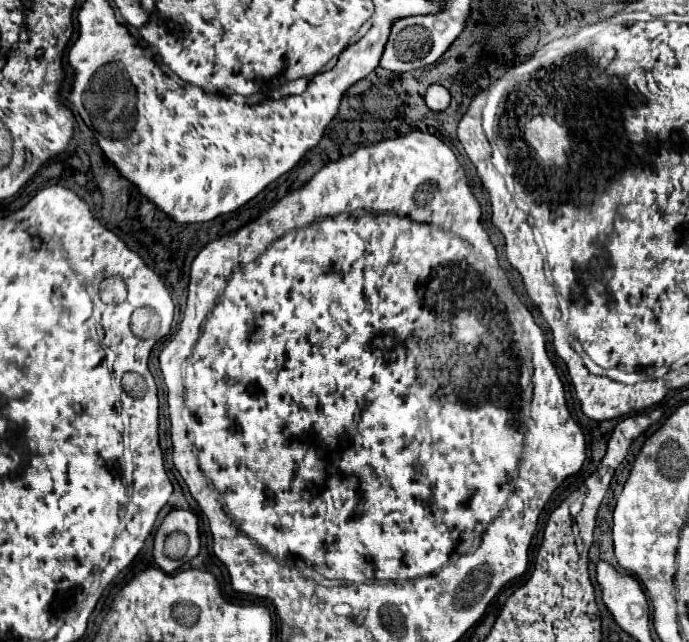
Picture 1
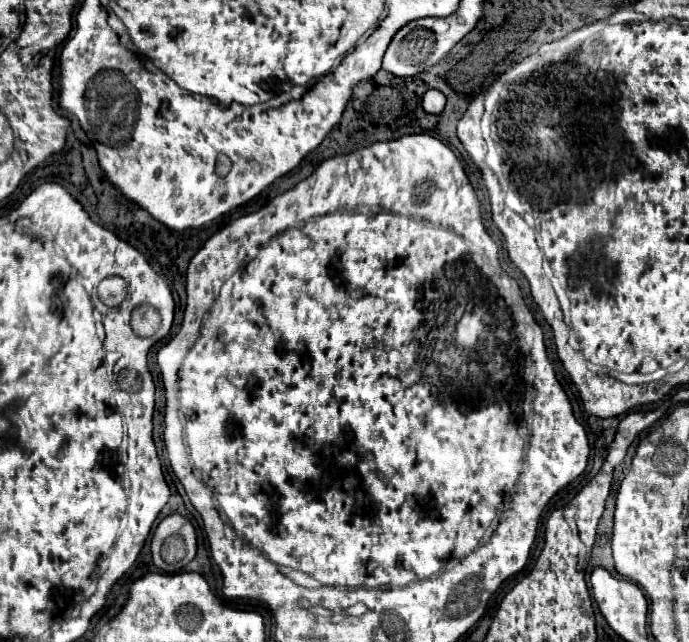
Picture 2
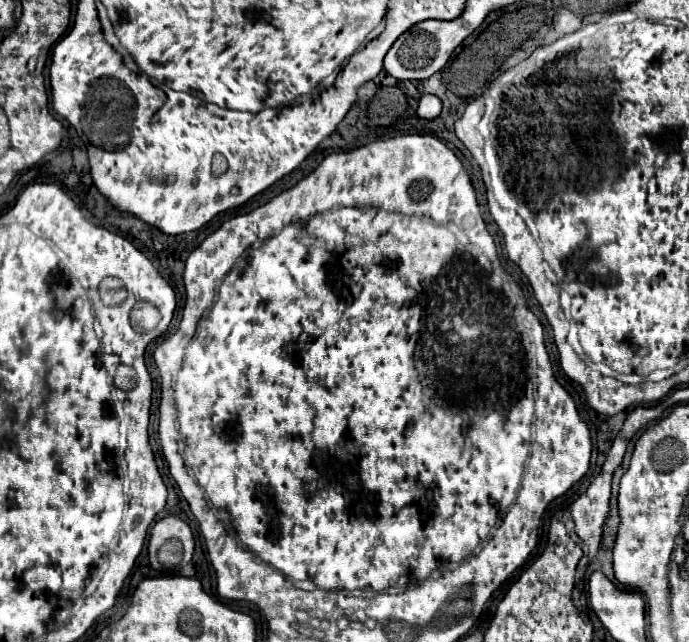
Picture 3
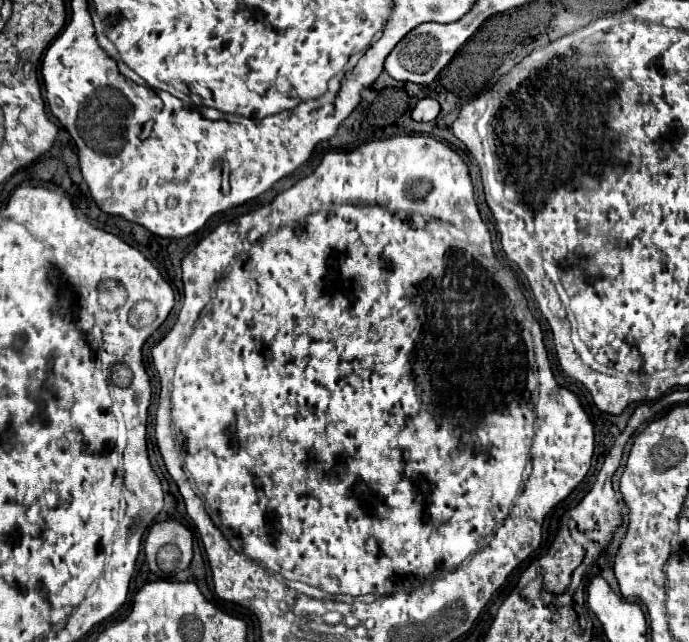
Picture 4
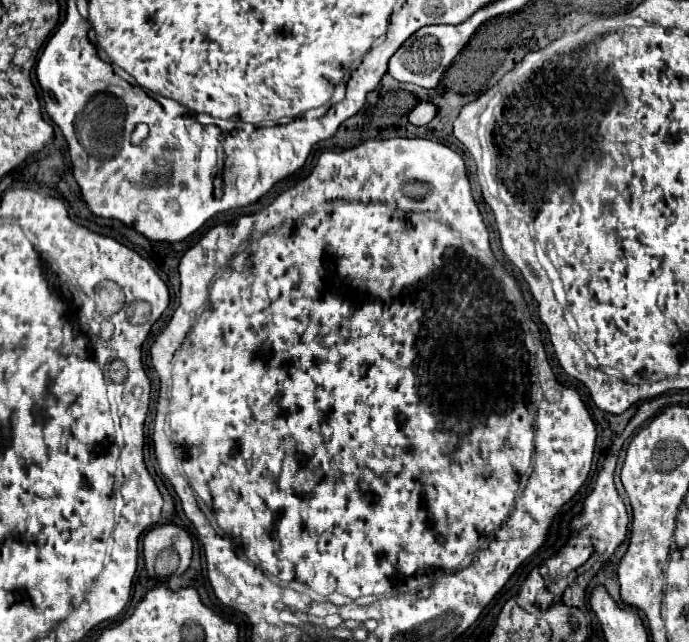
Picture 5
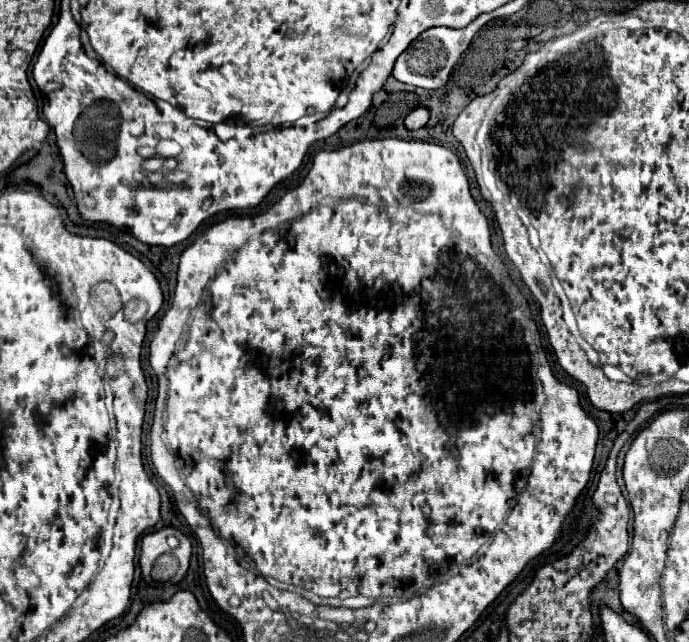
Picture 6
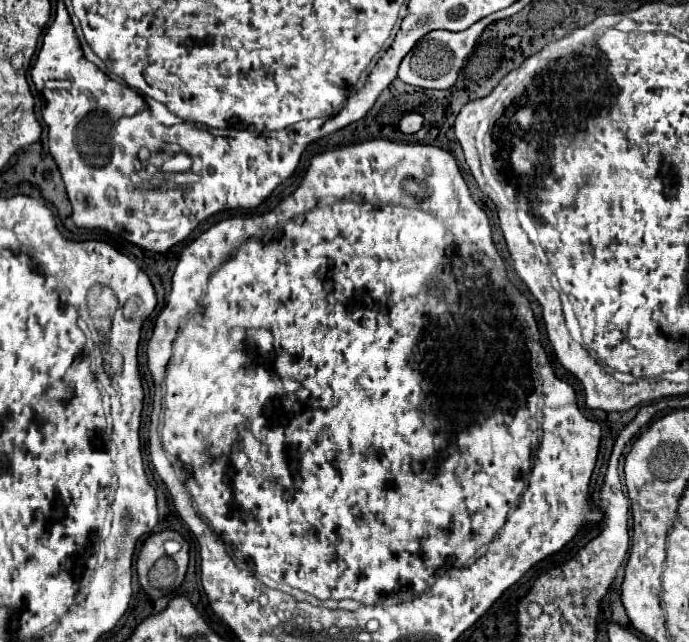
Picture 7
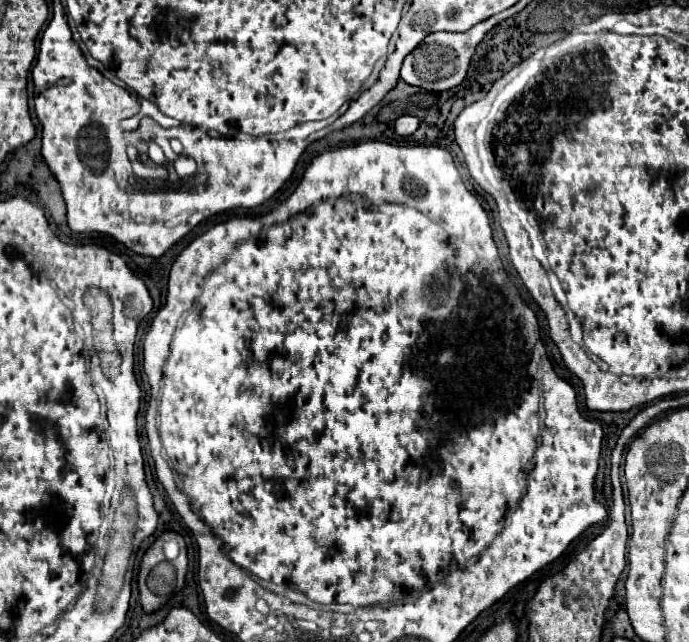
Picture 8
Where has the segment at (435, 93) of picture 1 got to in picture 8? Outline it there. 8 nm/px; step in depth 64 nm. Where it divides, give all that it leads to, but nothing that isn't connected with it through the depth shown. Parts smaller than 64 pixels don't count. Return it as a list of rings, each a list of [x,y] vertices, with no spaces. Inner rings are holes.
[[[410,114],[400,116],[400,118],[394,122],[394,130],[396,130],[396,134],[400,134],[400,136],[410,136],[410,134],[414,134],[414,132],[418,130],[418,126],[420,126],[420,120],[418,120],[416,116],[410,116]]]

